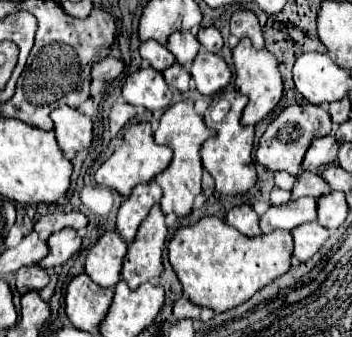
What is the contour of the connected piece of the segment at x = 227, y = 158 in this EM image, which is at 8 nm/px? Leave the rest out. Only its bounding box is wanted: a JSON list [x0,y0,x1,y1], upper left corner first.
[201,91,257,195]

